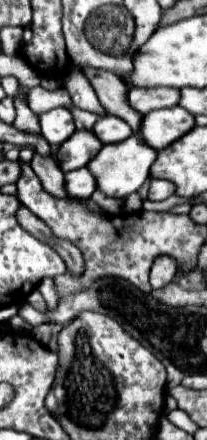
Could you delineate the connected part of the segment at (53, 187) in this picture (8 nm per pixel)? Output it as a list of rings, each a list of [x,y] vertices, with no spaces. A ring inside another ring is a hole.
[[[35,152],[33,160],[31,160],[31,168],[39,176],[39,180],[47,192],[51,192],[53,196],[59,196],[59,198],[67,198],[65,186],[63,186],[63,172],[59,170],[53,154],[41,156]]]

